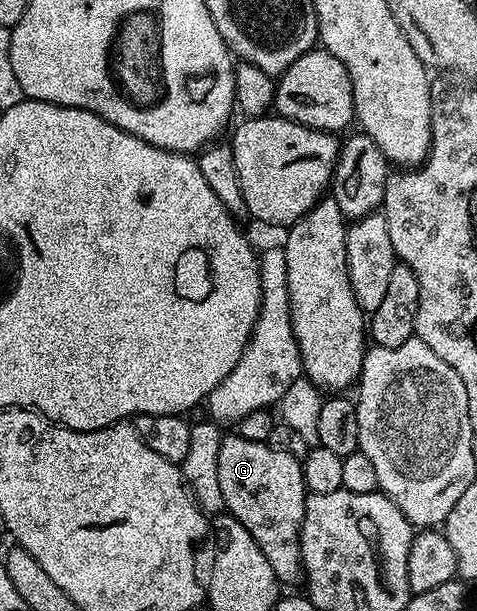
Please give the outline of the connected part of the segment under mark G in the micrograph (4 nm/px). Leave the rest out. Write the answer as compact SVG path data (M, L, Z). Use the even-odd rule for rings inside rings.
M236 433L226 434L219 445L219 489L223 489L223 501L225 511L234 515L255 537L259 549L263 549L263 557L275 569L275 577L278 583L300 584L303 579L303 568L301 566L301 526L303 525L303 513L305 512L305 478L301 472L302 460L297 459L291 453L280 451L278 447L268 442L260 443L251 441L247 437Z

